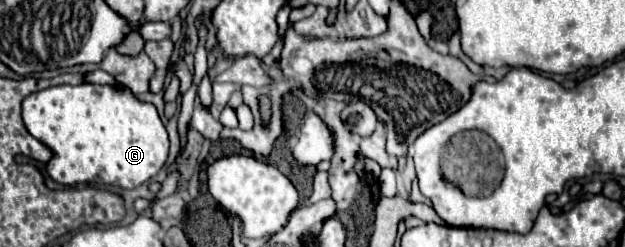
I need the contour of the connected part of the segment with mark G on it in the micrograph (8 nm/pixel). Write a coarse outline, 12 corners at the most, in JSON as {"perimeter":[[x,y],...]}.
{"perimeter":[[124,85],[22,101],[60,185],[134,189],[166,163],[156,107]]}

